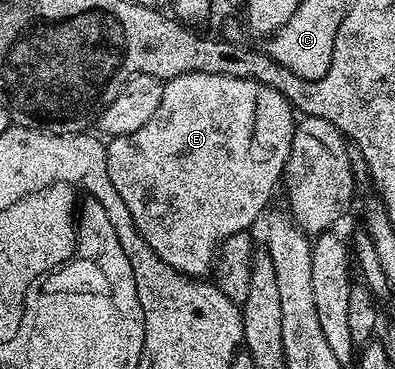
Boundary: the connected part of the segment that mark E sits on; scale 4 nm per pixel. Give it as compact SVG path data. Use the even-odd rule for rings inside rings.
M191 72L175 76L173 80L167 81L162 90L162 100L158 102L158 110L154 110L154 118L146 122L146 126L134 130L134 134L125 136L113 136L107 141L108 149L108 173L114 190L126 202L126 210L130 210L130 218L134 226L142 234L142 238L154 250L154 254L166 266L178 270L189 278L204 278L213 271L218 259L220 245L226 238L230 238L239 232L248 232L251 224L265 215L264 207L272 200L272 191L281 183L285 172L285 164L291 153L292 135L294 129L294 109L288 103L288 99L280 94L278 90L263 84L258 80L247 80L237 76L219 76L209 72Z

